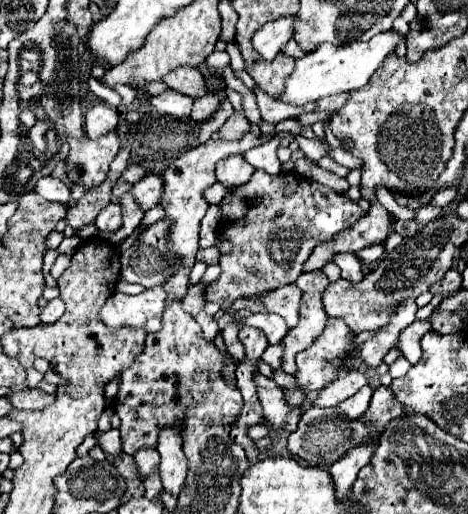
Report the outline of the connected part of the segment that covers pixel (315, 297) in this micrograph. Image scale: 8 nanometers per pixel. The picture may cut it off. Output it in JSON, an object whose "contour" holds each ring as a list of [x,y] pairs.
{"contour":[[[312,271],[312,273],[302,273],[296,285],[302,291],[300,321],[282,339],[282,345],[284,345],[282,369],[290,375],[296,373],[296,363],[294,363],[296,353],[310,347],[310,343],[314,343],[314,339],[324,329],[326,313],[322,307],[322,291],[328,287],[328,279],[322,271]]]}

